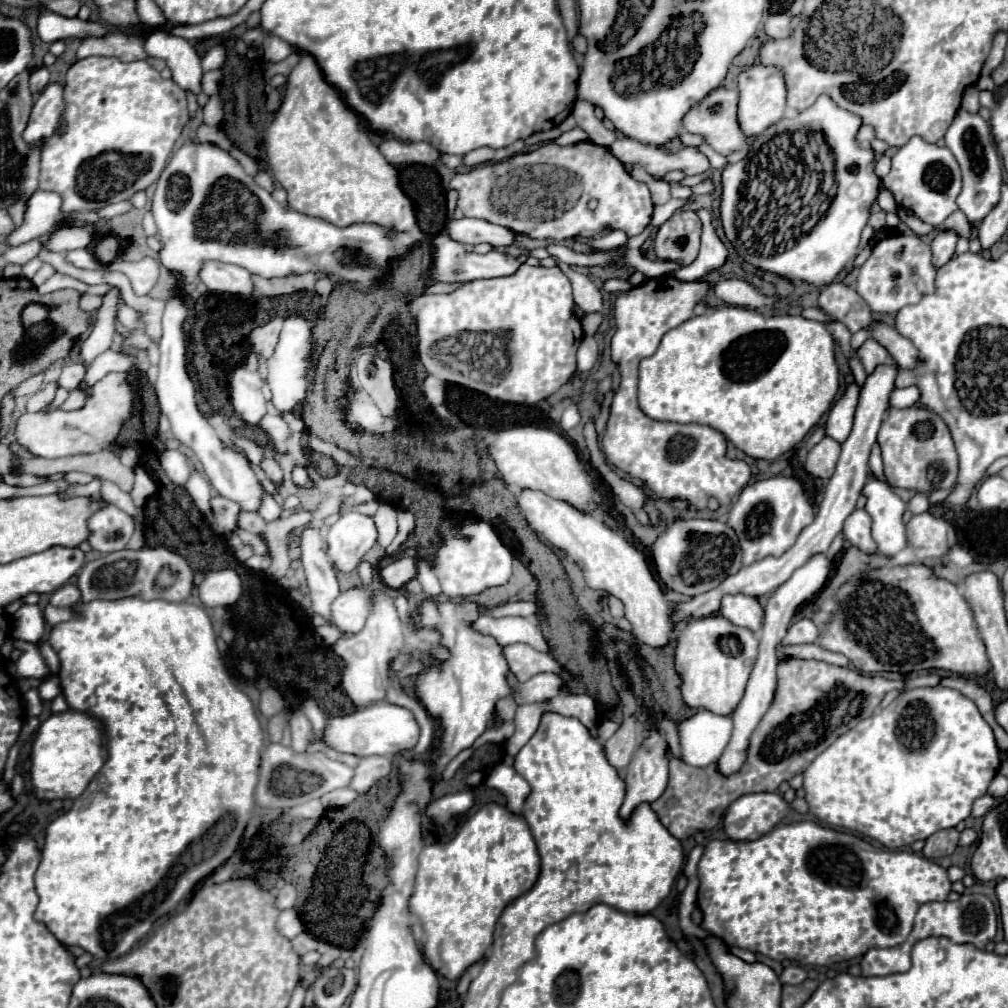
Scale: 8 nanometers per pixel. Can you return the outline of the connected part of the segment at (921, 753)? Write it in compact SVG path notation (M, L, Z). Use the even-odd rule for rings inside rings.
M945 686L915 688L901 692L887 708L863 718L821 752L803 772L803 790L809 812L817 820L853 830L895 850L915 840L927 840L931 834L965 820L971 814L973 802L987 794L989 782L999 772L999 766L1001 754L993 730L979 714L975 702Z

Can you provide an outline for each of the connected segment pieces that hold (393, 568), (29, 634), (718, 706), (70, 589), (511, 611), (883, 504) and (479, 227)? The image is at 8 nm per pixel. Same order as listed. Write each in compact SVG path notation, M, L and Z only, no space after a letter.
M411 556L399 558L389 566L381 566L379 574L389 588L401 588L407 580L411 580L415 576L415 558L411 558Z
M21 606L13 614L11 624L13 624L13 636L17 640L27 640L33 644L39 644L39 638L45 630L45 618L39 606Z
M723 616L693 620L683 632L677 634L675 670L681 678L681 696L691 708L705 708L715 714L729 714L743 698L745 684L757 660L757 636L727 622Z
M65 584L65 586L61 586L59 590L55 590L55 592L53 592L53 596L51 596L51 600L49 600L49 602L51 602L53 606L69 608L69 606L73 606L79 598L81 598L79 588L77 588L75 584Z
M519 601L511 602L511 604L505 604L501 608L489 609L489 612L492 616L498 618L503 616L521 616L521 617L530 617L535 616L535 613L539 610L534 601Z
M869 478L863 494L867 496L867 514L873 520L873 540L877 542L879 554L893 558L907 546L903 512L905 502L879 478Z
M461 218L461 220L451 220L447 226L447 234L449 238L453 238L455 242L463 242L463 244L479 244L479 242L487 242L495 248L501 246L509 246L513 242L513 232L491 224L487 220L479 220L479 218Z

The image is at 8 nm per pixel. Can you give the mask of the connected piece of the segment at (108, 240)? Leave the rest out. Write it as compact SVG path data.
M103 236L97 240L97 246L95 246L95 256L101 264L109 264L111 260L115 260L117 256L117 250L119 250L119 240L117 236Z

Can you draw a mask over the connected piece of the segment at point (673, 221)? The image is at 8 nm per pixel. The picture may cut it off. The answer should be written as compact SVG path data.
M675 212L661 228L653 242L655 256L677 264L691 264L699 254L701 220L695 212Z

